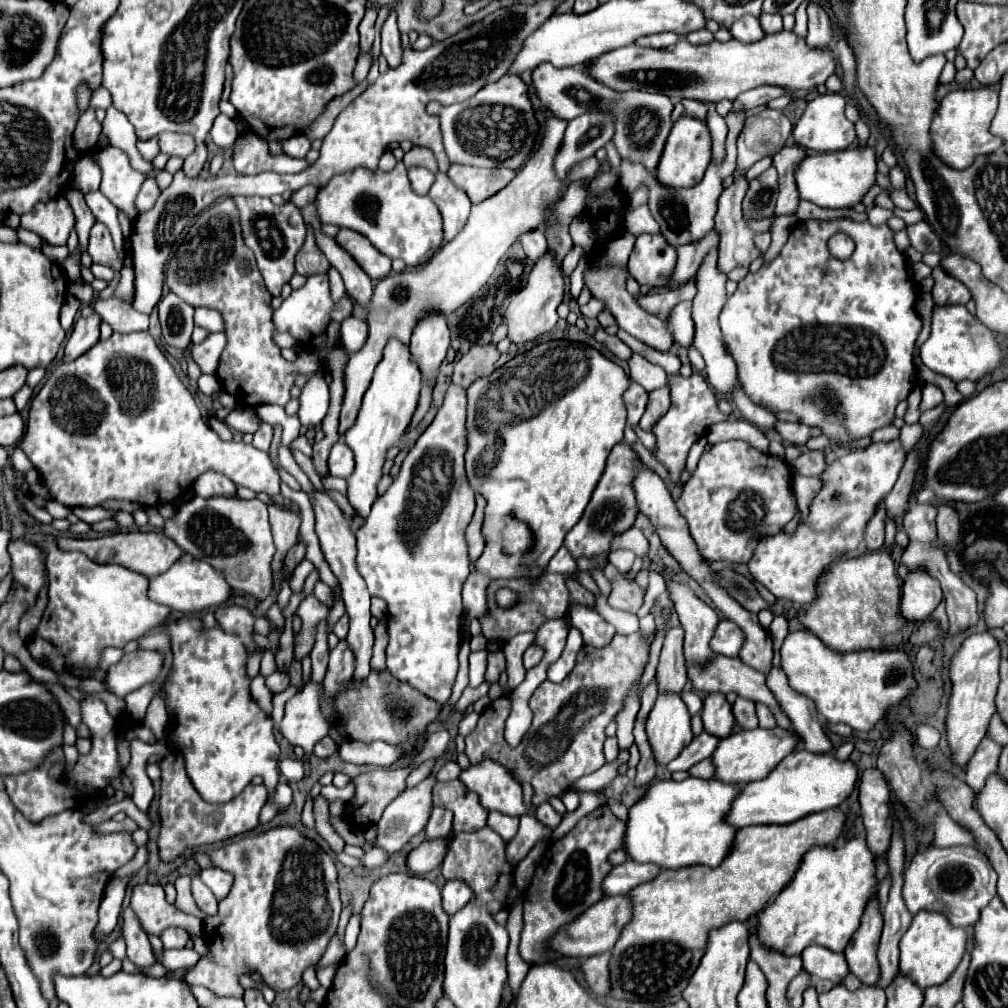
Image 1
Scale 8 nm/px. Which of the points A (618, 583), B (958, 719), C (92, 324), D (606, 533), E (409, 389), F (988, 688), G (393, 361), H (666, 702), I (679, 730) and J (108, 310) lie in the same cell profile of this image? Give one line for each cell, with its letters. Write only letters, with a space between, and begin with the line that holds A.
A
B F
C
D
E G
H I
J

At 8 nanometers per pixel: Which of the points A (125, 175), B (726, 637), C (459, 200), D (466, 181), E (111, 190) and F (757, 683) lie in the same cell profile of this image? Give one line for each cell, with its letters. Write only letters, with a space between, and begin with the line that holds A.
A E
B
C
D
F

